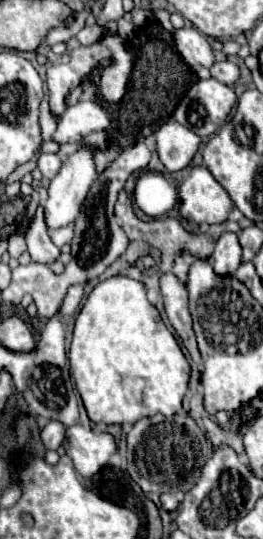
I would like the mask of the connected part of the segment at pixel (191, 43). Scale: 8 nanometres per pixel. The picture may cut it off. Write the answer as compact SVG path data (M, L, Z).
M180 28L174 32L176 48L186 64L190 66L206 66L214 64L214 50L208 44L206 36L200 34L196 28Z

